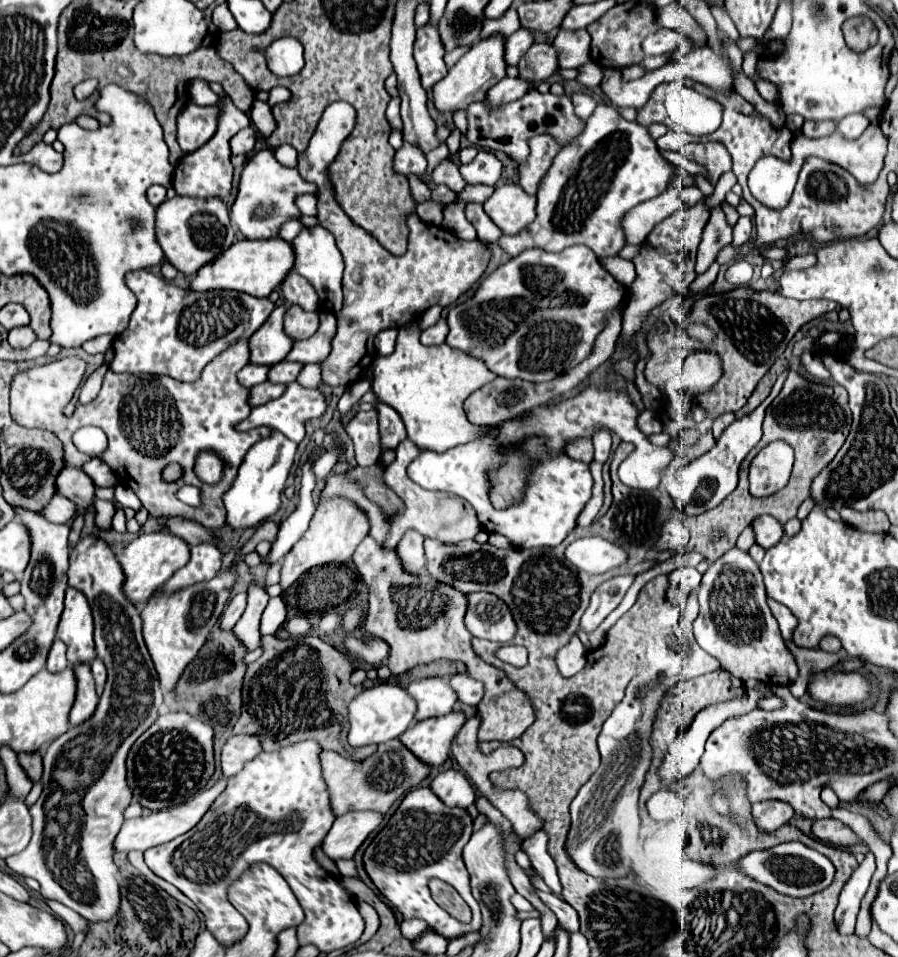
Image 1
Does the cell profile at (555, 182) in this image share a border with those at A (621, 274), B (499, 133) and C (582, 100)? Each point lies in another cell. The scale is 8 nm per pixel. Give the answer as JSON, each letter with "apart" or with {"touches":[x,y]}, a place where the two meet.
{"A":{"touches":[609,256]},"B":{"touches":[576,136]},"C":{"touches":[592,112]}}

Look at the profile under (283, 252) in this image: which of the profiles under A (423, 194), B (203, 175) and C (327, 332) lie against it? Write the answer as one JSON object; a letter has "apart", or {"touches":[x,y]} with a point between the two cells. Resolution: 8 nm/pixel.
{"A":"apart","B":"apart","C":"apart"}

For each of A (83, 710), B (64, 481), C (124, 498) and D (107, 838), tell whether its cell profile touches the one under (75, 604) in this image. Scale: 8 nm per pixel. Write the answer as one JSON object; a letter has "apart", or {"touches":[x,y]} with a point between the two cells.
{"A":{"touches":[80,662]},"B":"apart","C":"apart","D":{"touches":[91,615]}}

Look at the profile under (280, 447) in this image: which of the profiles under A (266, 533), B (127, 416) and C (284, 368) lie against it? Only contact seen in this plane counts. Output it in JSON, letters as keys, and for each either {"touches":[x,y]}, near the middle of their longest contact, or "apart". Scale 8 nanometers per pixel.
{"A":{"touches":[262,521]},"B":{"touches":[237,471]},"C":"apart"}

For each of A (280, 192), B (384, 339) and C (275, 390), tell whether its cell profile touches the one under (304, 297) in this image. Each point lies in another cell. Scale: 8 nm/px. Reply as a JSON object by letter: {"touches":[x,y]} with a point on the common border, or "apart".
{"A":"apart","B":"apart","C":"apart"}

